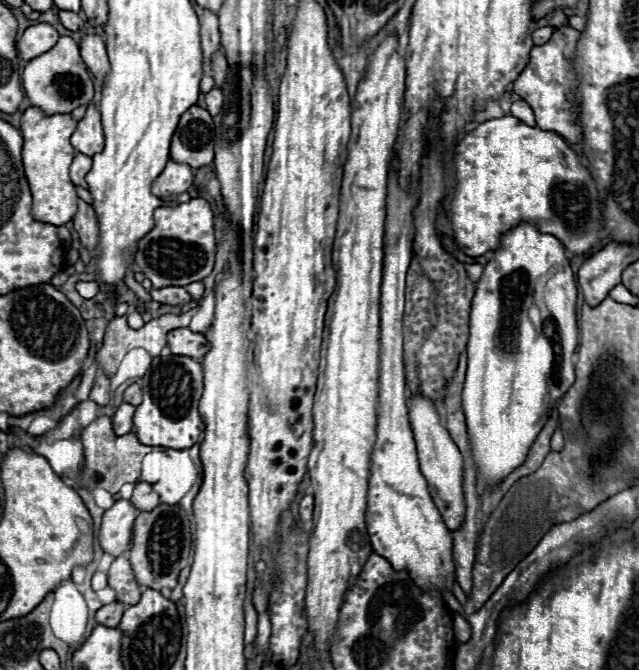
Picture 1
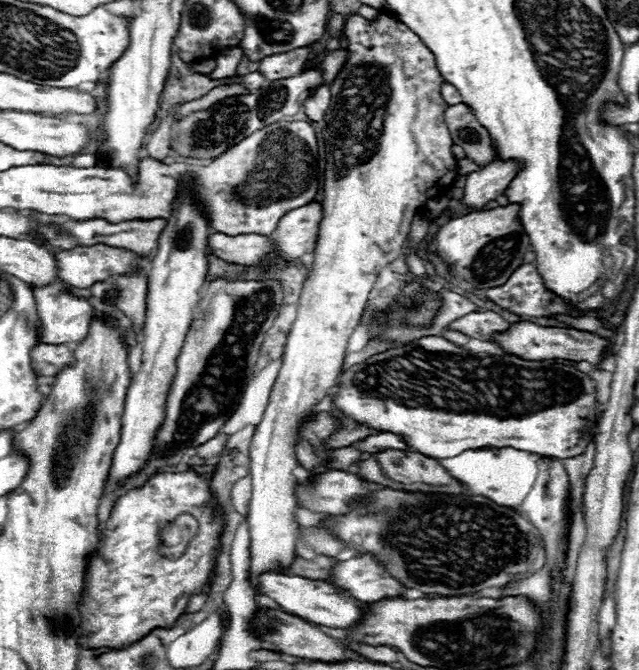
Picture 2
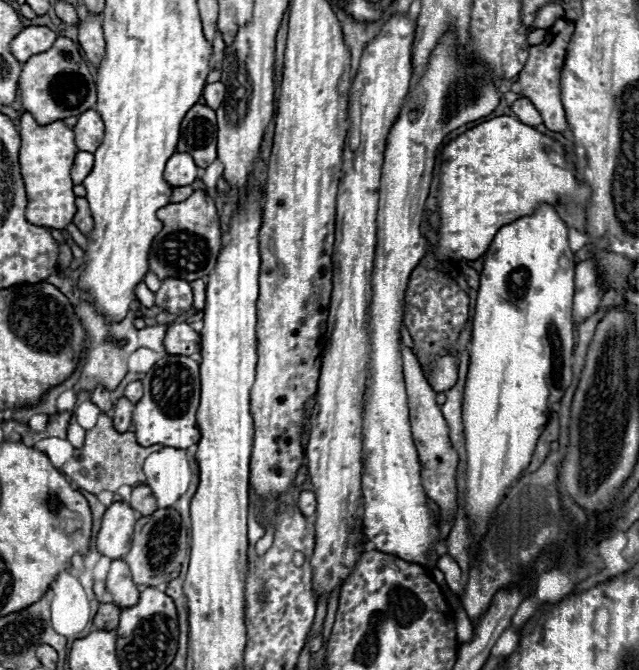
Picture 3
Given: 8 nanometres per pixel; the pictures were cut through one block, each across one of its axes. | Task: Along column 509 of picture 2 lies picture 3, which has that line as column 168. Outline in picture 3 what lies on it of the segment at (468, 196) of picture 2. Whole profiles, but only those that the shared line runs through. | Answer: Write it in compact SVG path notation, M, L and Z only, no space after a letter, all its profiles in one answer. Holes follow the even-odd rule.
M174 154L168 164L166 164L166 170L164 170L164 180L172 186L172 188L178 188L178 186L190 186L196 178L196 172L198 172L198 166L194 164L194 160L188 156L188 154Z

